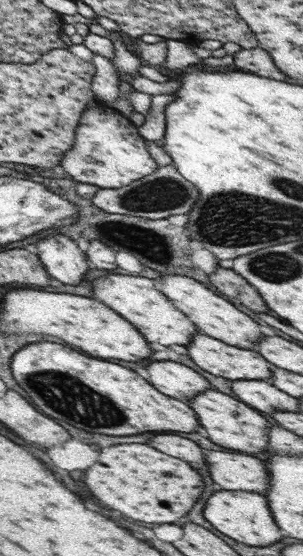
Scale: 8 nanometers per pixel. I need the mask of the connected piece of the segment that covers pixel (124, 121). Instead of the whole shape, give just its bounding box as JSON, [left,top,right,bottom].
[61,100,159,189]

